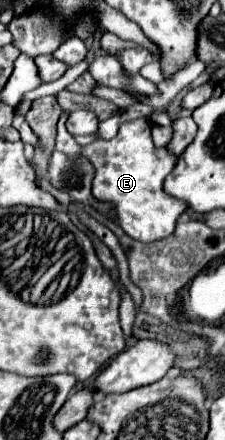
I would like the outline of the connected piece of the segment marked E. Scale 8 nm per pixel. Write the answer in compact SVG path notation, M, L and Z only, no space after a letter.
M63 111L57 124L55 150L65 153L68 158L87 157L100 170L94 176L92 194L98 200L116 204L116 222L124 232L140 242L154 242L170 236L176 228L176 220L186 212L188 204L164 192L164 178L174 170L176 156L168 148L156 148L152 144L150 120L138 118L132 122L122 122L114 140L96 140L88 146L80 146L66 130L69 112Z

